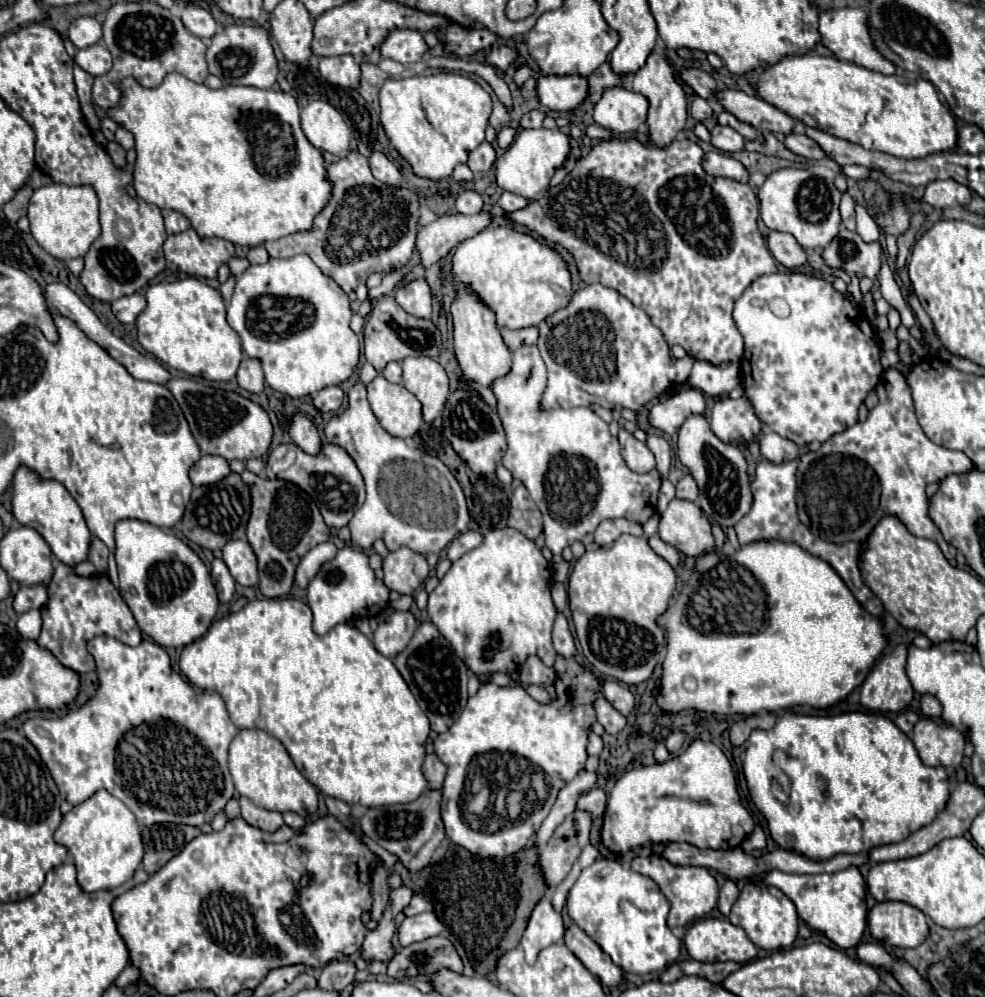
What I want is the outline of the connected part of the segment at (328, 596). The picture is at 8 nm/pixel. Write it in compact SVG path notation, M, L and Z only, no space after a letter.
M346 545L338 549L338 555L324 563L316 577L308 585L308 605L314 613L314 633L324 635L334 625L346 623L354 617L374 617L388 607L390 589L376 579L368 553Z

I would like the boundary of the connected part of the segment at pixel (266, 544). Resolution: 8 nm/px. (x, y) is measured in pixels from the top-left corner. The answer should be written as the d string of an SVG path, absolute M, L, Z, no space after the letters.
M250 471L242 473L242 481L250 487L252 511L246 527L248 543L252 545L258 559L258 589L264 597L286 597L294 583L294 571L300 559L318 543L328 541L330 529L322 521L316 501L298 489L292 481L258 477Z

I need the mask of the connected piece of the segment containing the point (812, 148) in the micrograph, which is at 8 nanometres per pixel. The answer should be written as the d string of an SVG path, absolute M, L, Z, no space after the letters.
M790 133L790 135L786 135L786 137L784 137L784 145L786 145L786 149L790 149L792 153L802 155L802 157L806 157L806 159L822 159L822 157L824 157L822 149L820 149L812 139L808 139L808 137L802 135L802 133Z

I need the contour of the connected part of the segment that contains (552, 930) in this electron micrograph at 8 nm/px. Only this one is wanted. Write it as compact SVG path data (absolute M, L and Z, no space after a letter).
M542 897L538 905L534 907L528 927L522 935L522 949L526 953L526 961L532 965L536 961L536 955L540 949L558 943L564 939L564 921L562 915L552 907L548 897Z

